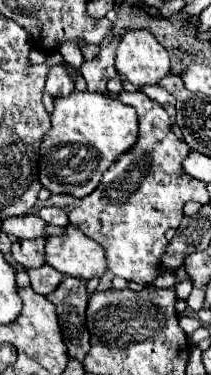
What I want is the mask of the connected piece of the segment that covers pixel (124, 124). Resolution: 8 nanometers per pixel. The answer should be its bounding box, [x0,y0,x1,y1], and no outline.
[39,90,137,198]

